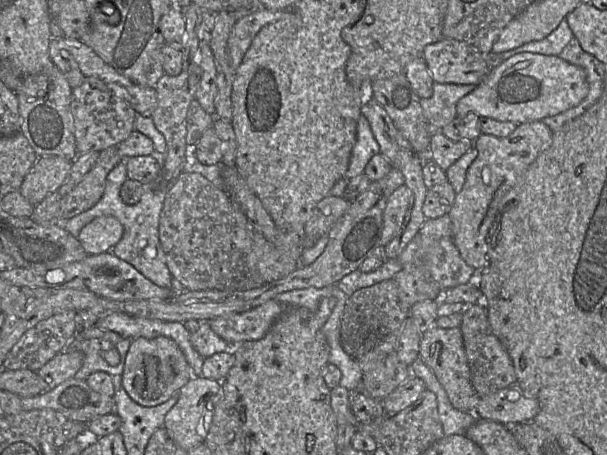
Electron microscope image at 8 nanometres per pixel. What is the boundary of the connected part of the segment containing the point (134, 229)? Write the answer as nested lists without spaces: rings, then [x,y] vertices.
[[[123,161],[119,163],[116,167],[114,167],[108,174],[105,191],[100,201],[91,209],[63,221],[62,225],[72,236],[78,238],[82,228],[86,226],[88,223],[90,223],[91,221],[93,221],[95,218],[102,217],[102,216],[113,216],[117,218],[123,225],[124,233],[121,240],[112,248],[111,252],[118,258],[131,264],[135,269],[137,269],[140,273],[142,273],[146,278],[148,278],[157,286],[163,288],[171,288],[173,276],[166,264],[165,253],[163,251],[159,239],[159,221],[160,221],[161,211],[163,209],[164,200],[165,200],[166,185],[161,184],[161,178],[159,179],[159,185],[145,185],[146,190],[142,195],[140,201],[134,205],[128,205],[125,202],[123,202],[120,196],[121,186],[127,179],[128,177],[127,177],[126,165],[125,162]]]

